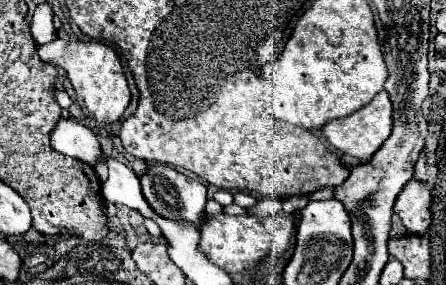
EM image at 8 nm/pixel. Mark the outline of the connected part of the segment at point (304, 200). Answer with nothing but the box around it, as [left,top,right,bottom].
[282,196,308,214]

